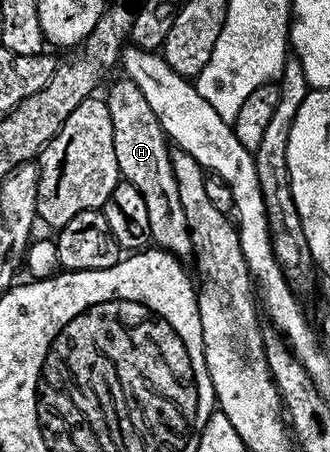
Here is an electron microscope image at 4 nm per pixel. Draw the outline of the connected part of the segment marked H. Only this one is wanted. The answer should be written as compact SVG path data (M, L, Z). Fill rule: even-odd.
M119 79L105 93L105 100L109 107L109 119L113 119L113 151L117 151L119 175L127 185L136 188L144 199L151 241L166 253L173 253L180 259L190 258L189 223L185 223L185 211L181 207L181 195L177 192L177 179L173 175L171 149L161 123L157 123L157 115L153 115L137 83L126 79Z

